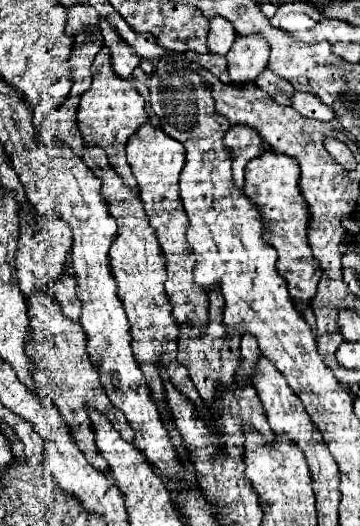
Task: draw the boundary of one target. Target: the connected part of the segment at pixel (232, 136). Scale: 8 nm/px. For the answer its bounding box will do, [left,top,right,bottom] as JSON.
[225,125,267,187]

